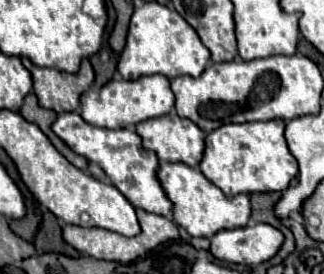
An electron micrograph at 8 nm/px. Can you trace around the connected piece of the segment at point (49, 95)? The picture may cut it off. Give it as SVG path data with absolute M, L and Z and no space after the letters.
M23 58L23 66L33 76L33 90L43 108L61 112L75 112L79 108L79 96L93 84L95 74L91 64L85 60L77 74L59 72L53 68L41 68Z

